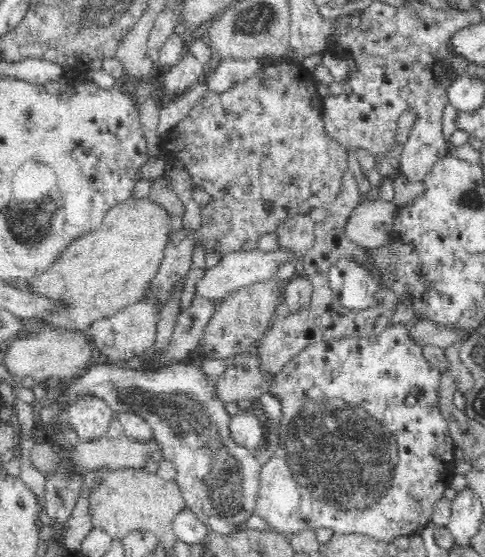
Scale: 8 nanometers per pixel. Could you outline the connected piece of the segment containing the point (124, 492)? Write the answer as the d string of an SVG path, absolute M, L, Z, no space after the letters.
M122 468L106 473L102 485L92 491L93 528L104 529L112 539L122 539L128 529L148 529L160 527L166 533L174 534L173 519L180 511L187 509L188 504L182 490L174 479L164 479L151 471L146 473L142 468Z

